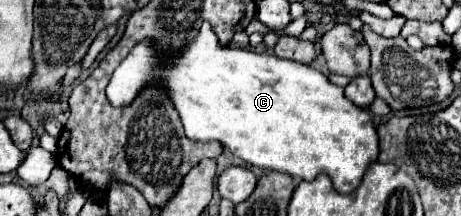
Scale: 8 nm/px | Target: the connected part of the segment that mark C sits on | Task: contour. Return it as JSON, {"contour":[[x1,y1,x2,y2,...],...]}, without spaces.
{"contour":[[208,22,202,24,198,36,182,52,170,58,162,56,150,38,136,44,114,70,110,84,106,86,106,98,112,106,130,106,148,86,160,86,166,90,190,140,216,140,234,156,264,170,276,170,300,180,314,180,320,172,328,172,334,188,348,194,356,190,368,164,378,160,378,134,372,118,344,96,344,88,328,82,322,72,308,64,288,62,274,54,256,54,242,48,220,46,218,36]]}

